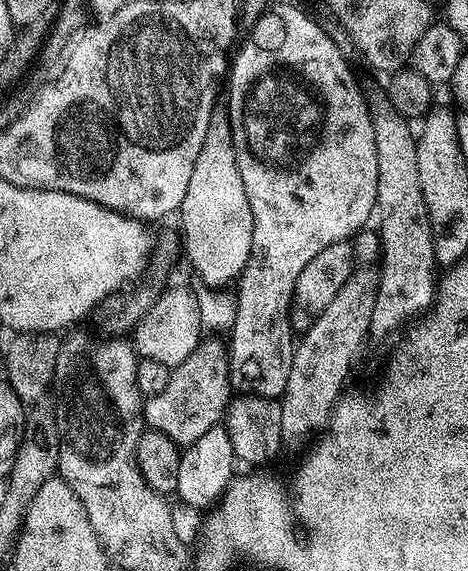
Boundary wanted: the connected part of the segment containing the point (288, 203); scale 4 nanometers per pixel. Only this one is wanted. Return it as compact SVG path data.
M336 65L336 73L332 73L332 81L336 81L336 97L332 99L332 141L316 141L316 137L308 137L308 153L236 153L238 171L241 172L242 184L245 187L246 199L250 203L250 211L253 212L253 243L249 251L249 259L241 270L238 285L240 290L235 290L237 299L236 321L230 330L230 381L233 386L241 390L259 394L260 397L283 397L286 391L286 379L290 379L290 367L292 366L292 350L294 348L294 336L292 337L292 321L288 318L288 312L294 309L294 294L298 275L302 275L302 267L318 255L318 251L326 251L330 243L348 241L356 236L361 229L373 220L376 208L376 196L378 195L378 155L374 151L374 127L372 126L372 115L369 102L364 101L360 94L360 85L352 72L353 66Z

